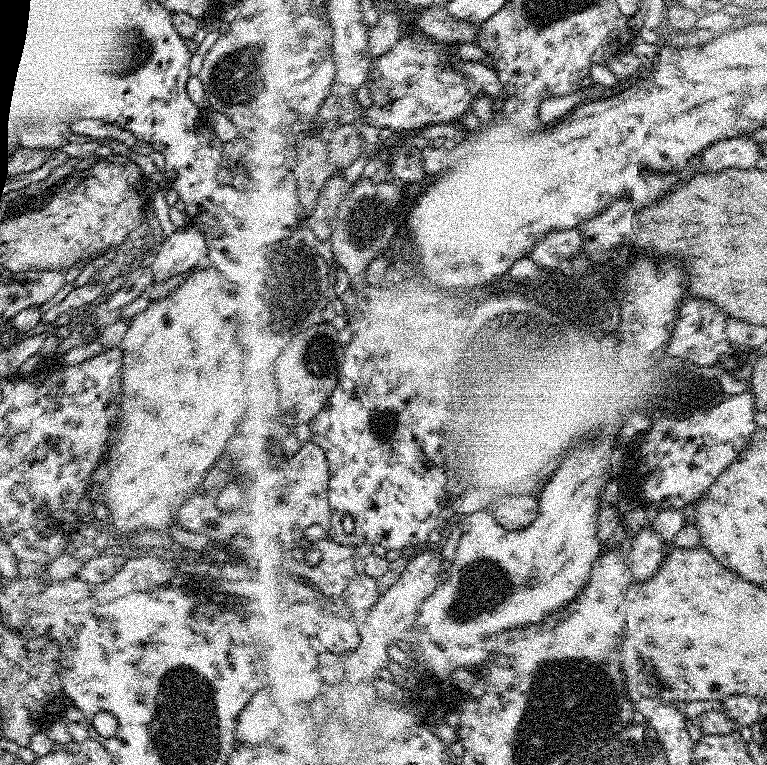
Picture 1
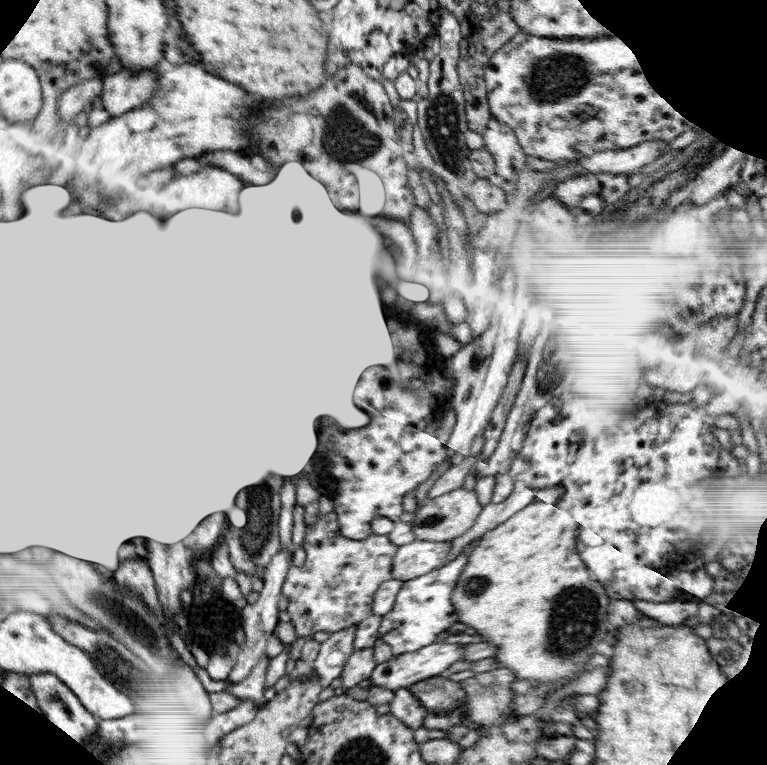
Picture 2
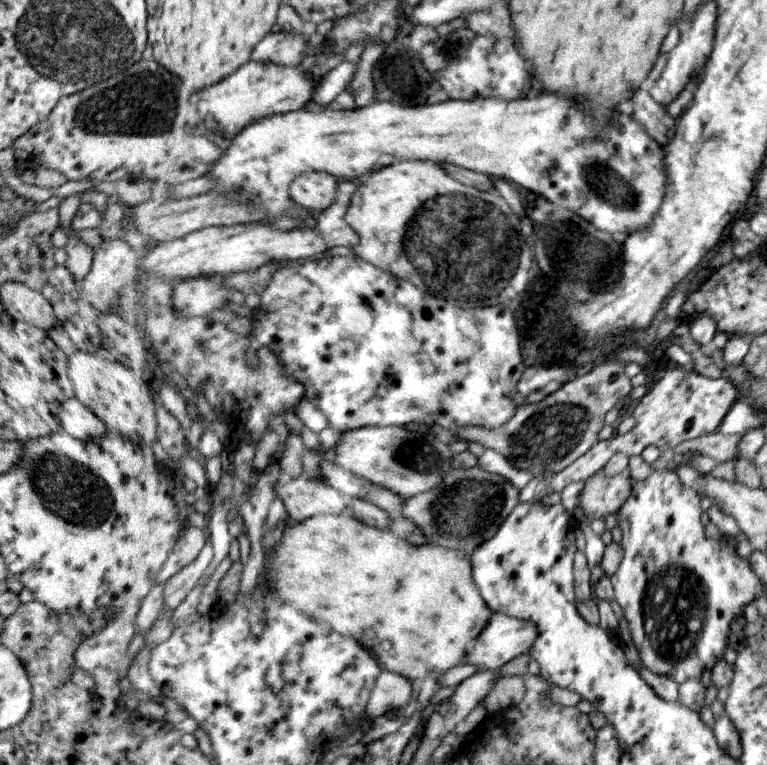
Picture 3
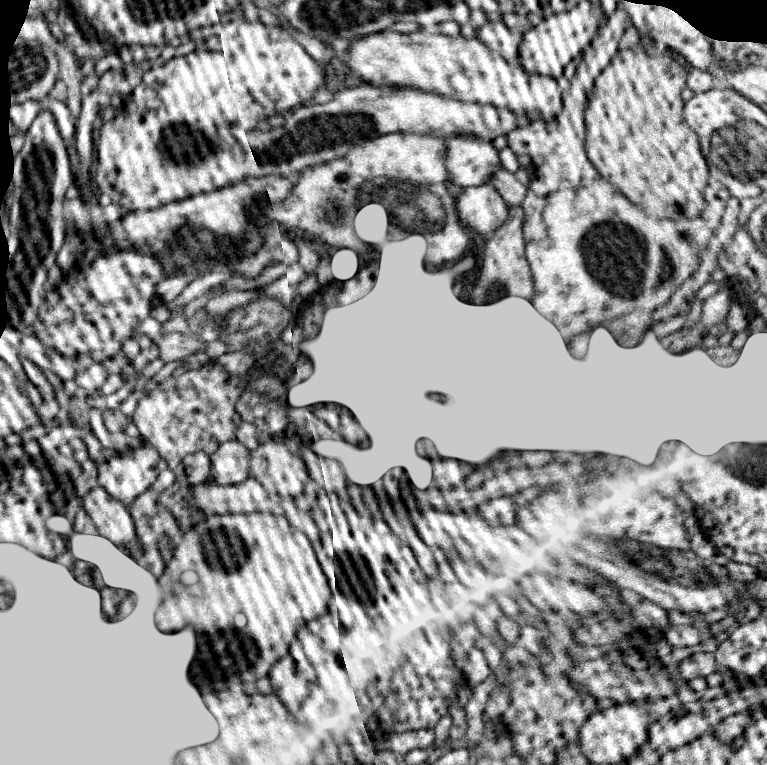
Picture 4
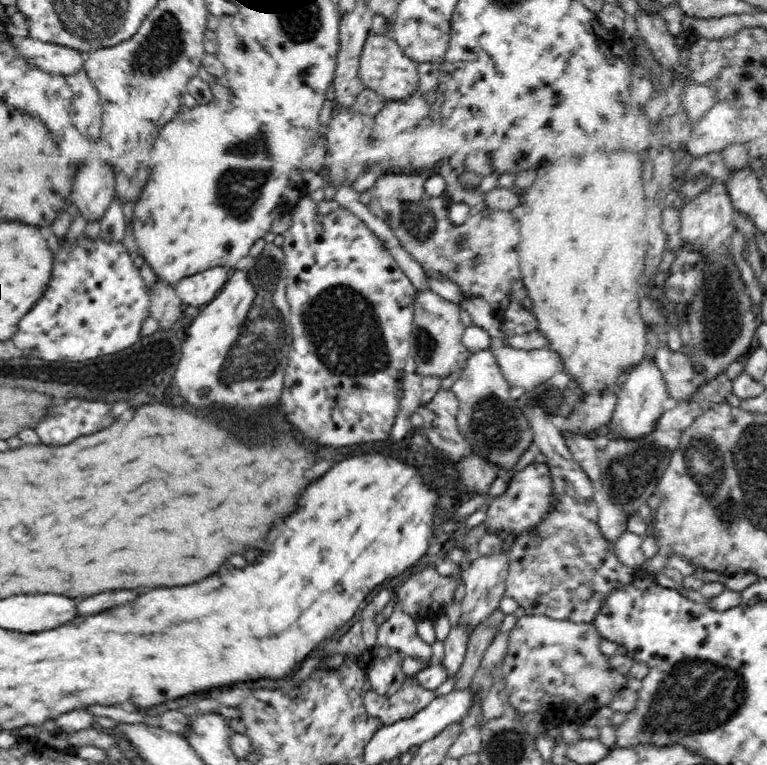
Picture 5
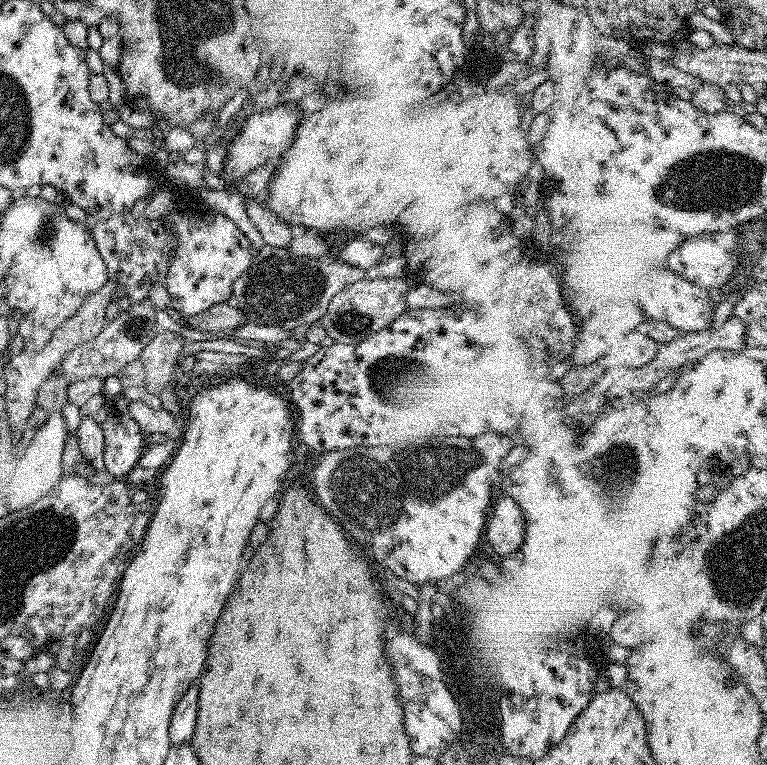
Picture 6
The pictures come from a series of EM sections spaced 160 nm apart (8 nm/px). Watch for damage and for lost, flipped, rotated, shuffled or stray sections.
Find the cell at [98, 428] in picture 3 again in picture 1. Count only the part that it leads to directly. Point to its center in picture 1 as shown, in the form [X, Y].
[259, 723]

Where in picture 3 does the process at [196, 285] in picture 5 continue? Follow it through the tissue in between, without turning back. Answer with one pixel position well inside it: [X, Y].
[314, 191]

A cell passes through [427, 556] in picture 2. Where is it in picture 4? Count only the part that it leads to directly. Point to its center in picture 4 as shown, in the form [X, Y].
[228, 462]

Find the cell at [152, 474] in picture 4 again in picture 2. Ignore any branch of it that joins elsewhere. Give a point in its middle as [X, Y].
[357, 668]

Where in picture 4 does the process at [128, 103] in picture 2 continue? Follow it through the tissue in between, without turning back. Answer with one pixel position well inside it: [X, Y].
[505, 42]

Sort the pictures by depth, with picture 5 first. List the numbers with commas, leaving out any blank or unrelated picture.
5, 6, 1, 3, 2, 4

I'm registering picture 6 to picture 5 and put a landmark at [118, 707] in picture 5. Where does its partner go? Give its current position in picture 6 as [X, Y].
[83, 714]

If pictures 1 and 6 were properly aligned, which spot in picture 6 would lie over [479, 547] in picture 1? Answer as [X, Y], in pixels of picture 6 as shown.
[525, 480]

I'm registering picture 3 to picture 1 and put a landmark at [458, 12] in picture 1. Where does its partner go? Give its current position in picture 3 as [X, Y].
[750, 395]

